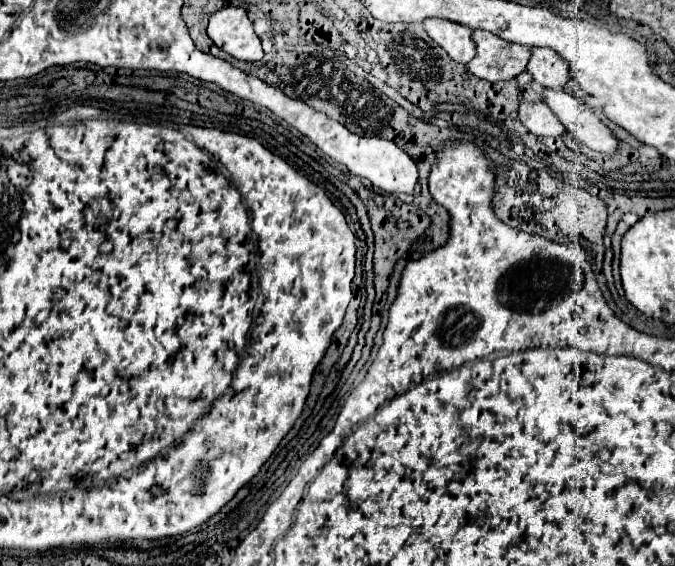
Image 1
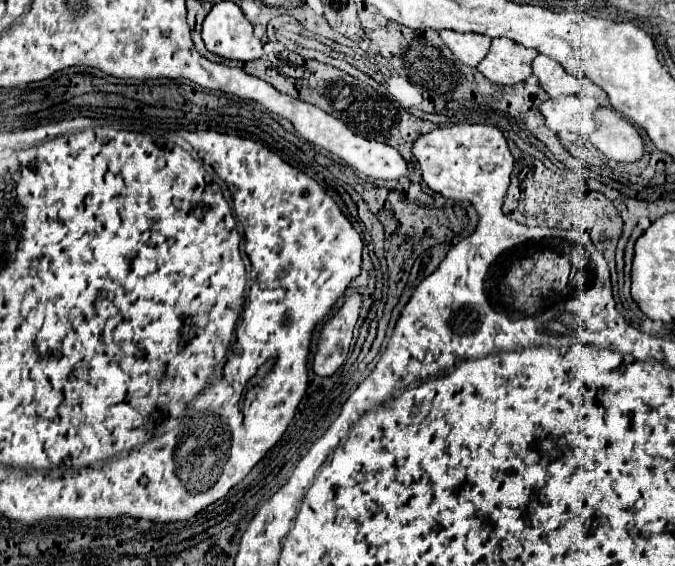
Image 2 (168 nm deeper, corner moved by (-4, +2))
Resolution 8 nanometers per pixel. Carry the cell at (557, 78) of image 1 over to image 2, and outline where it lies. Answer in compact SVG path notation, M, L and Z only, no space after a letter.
M538 54L532 68L534 68L534 74L540 80L540 86L552 98L566 96L566 94L576 94L582 86L582 78L576 78L576 76L570 76L568 72L564 72L564 68L550 56Z

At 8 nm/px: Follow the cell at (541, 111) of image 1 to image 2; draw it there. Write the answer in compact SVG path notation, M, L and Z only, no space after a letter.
M560 96L540 104L540 112L544 114L546 126L550 130L580 132L582 136L590 136L598 128L594 120L594 112L598 108L598 100L586 96Z

